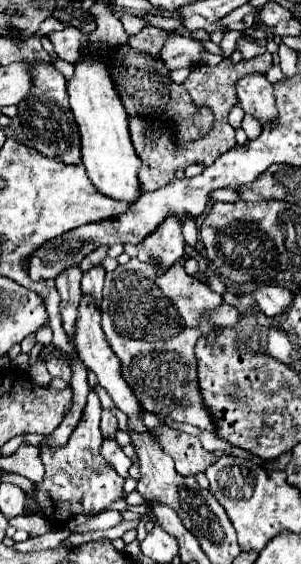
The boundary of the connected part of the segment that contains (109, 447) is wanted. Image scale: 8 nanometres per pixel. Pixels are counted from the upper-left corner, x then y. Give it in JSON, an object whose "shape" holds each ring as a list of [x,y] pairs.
{"shape":[[[108,437],[108,439],[104,439],[104,443],[102,443],[102,455],[104,455],[104,459],[116,469],[116,473],[120,475],[120,477],[128,477],[128,469],[130,469],[130,459],[124,455],[124,451],[120,449],[120,445],[116,443],[116,439],[112,439],[112,437]]]}

